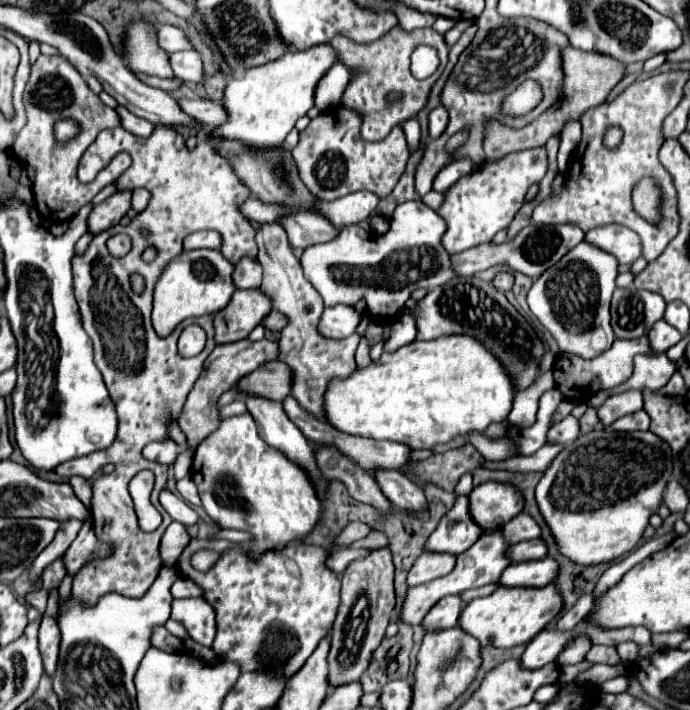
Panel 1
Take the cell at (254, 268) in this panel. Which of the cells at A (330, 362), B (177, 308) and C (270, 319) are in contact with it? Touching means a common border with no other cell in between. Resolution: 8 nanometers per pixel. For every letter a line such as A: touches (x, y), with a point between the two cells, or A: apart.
A: touches (261, 271)
B: touches (232, 279)
C: apart

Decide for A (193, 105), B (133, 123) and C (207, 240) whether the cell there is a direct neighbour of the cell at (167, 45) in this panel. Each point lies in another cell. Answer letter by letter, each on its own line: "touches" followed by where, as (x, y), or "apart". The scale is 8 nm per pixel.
A: apart
B: apart
C: apart

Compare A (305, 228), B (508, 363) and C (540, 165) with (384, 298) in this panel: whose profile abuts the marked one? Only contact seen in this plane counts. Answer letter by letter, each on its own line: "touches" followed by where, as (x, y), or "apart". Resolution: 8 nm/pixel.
A: touches (323, 242)
B: touches (442, 283)
C: touches (443, 232)

